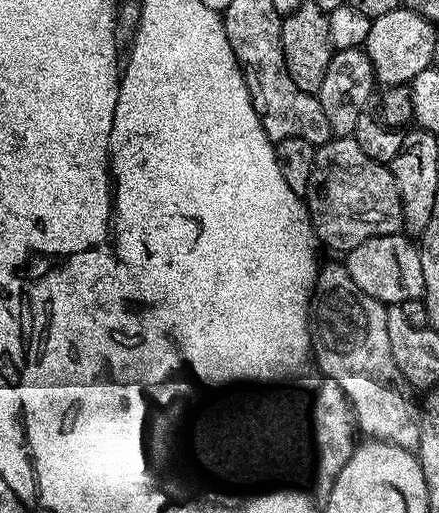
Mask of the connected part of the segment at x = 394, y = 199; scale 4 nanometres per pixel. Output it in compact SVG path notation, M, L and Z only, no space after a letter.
M353 136L331 137L315 149L304 201L317 241L339 252L356 248L356 244L364 244L369 238L397 234L403 229L402 201L393 169L369 158Z

